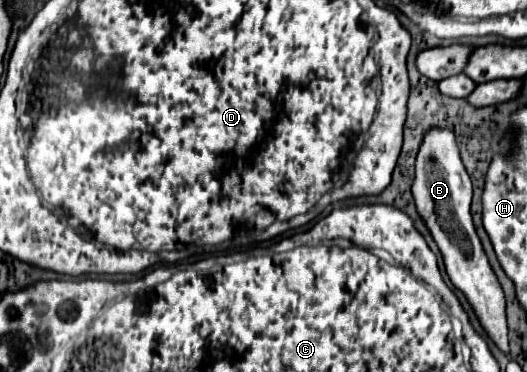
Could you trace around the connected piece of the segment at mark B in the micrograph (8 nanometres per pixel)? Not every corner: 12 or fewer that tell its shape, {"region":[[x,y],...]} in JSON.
{"region":[[435,129],[413,197],[487,335],[507,353],[505,295],[473,227],[455,135]]}

